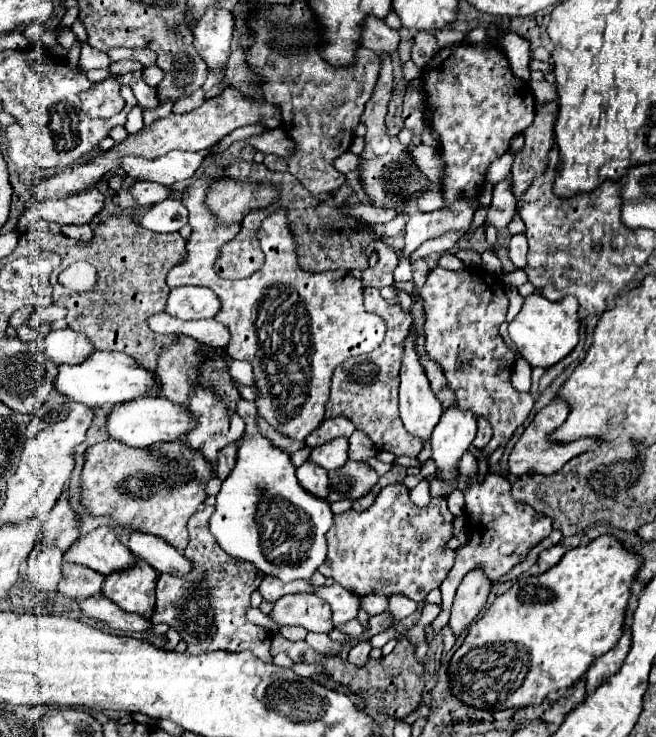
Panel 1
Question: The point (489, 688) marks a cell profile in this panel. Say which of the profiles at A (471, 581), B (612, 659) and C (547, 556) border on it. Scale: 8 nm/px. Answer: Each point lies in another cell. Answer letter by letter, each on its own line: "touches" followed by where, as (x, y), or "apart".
A: touches (475, 620)
B: touches (604, 653)
C: touches (554, 565)

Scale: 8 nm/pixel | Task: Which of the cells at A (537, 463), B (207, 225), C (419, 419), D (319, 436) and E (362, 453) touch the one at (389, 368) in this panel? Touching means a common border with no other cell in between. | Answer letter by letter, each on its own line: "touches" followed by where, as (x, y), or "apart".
A: apart
B: touches (359, 354)
C: touches (398, 400)
D: touches (343, 417)
E: touches (368, 438)

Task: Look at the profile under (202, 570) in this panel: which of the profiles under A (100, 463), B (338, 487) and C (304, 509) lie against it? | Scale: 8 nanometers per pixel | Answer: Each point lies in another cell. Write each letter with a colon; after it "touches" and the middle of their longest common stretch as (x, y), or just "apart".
A: touches (186, 526)
B: apart
C: touches (225, 551)

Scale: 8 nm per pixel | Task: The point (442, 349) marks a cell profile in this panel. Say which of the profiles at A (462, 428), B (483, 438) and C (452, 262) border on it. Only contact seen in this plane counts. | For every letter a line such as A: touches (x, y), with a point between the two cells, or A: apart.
A: touches (469, 409)
B: touches (491, 430)
C: touches (449, 269)

